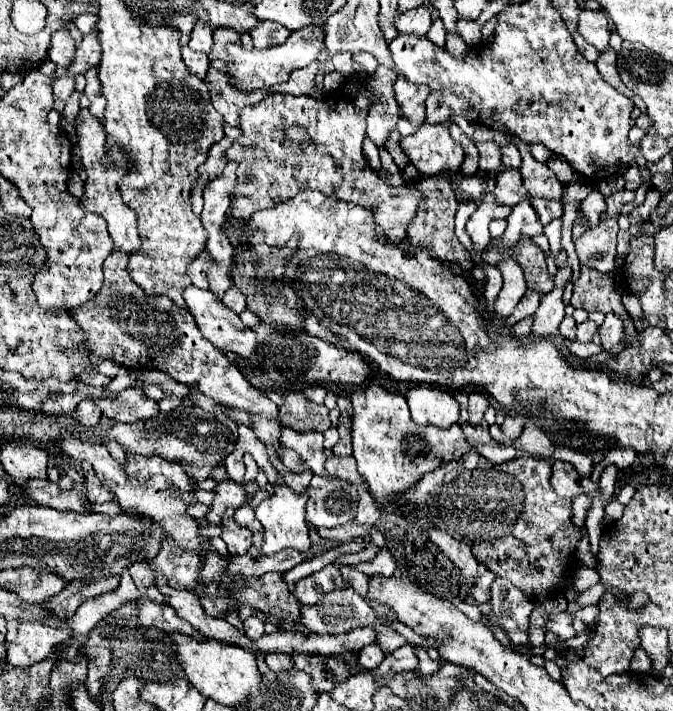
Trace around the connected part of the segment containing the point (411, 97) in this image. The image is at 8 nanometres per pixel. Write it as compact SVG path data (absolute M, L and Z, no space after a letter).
M399 76L393 90L395 100L401 106L401 114L415 126L421 126L425 122L425 96L429 96L429 88Z

